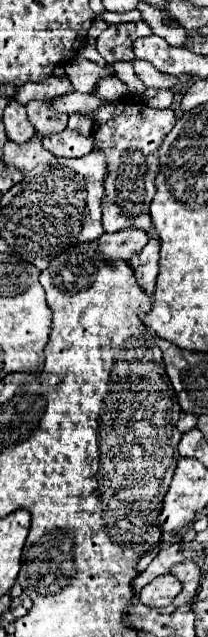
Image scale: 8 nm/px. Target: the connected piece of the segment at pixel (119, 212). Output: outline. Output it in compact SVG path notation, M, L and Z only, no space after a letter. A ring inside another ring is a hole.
M120 99L106 103L96 111L84 111L84 117L92 121L94 147L104 153L108 161L108 173L104 179L102 197L102 225L106 233L116 233L122 229L152 229L150 203L156 193L154 177L158 175L158 149L176 123L172 109L152 109L142 101Z

